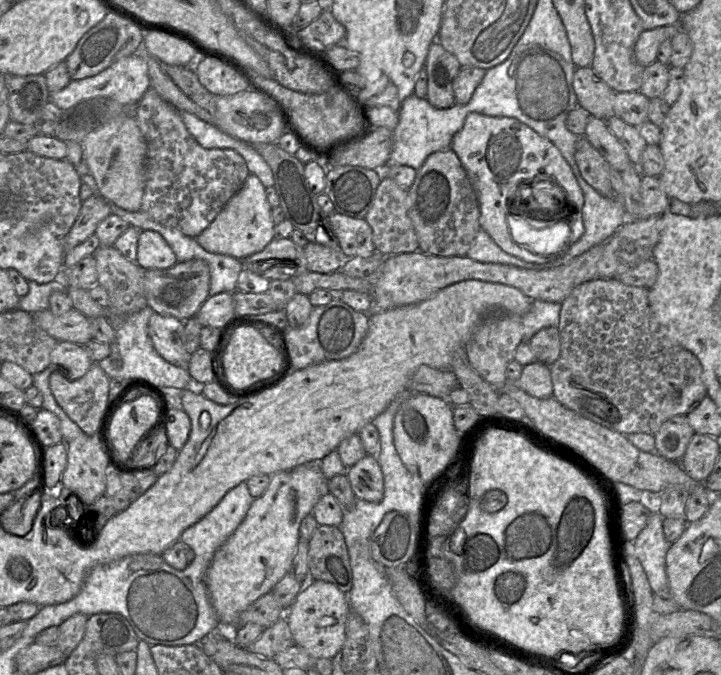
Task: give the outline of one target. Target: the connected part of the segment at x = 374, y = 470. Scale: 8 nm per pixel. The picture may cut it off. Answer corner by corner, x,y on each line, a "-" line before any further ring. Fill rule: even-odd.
367,454
347,469
346,476
357,499
378,503
384,495
384,479
376,457

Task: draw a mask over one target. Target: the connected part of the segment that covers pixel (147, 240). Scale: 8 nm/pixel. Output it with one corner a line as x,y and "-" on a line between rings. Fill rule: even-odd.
140,231
136,263
143,269
167,269
177,263
177,257
166,240
156,231

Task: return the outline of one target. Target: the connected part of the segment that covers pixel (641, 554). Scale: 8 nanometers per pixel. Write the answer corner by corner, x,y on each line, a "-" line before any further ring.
652,513
645,528
633,541
635,555
640,561
654,593
668,592
666,574
666,554
669,543
663,532
663,519
660,513

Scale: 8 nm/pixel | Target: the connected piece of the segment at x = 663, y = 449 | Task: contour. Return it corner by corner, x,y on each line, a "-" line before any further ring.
686,414
673,416
654,435
655,453
670,461
680,461
694,434

